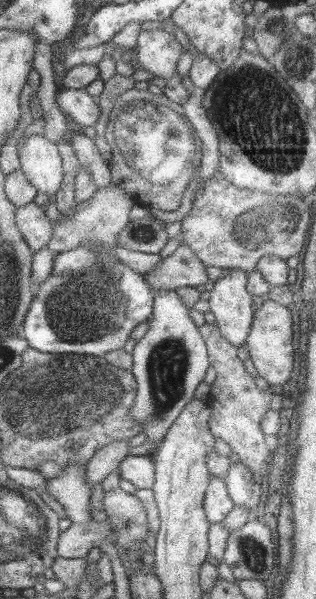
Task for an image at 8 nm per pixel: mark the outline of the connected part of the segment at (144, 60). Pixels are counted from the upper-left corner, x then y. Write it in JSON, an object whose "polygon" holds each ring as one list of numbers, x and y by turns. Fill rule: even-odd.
{"polygon":[[142,31,135,46,138,52,135,59,140,69,164,78,166,85,163,87,163,94,172,102,183,106,192,94,188,94,181,83,182,77,176,70,180,54,186,51,178,42,174,34,166,31]]}

